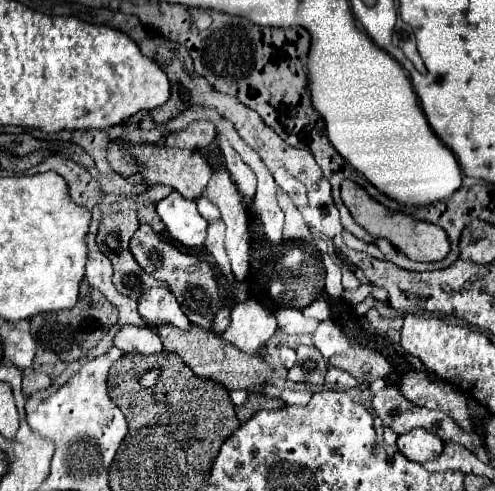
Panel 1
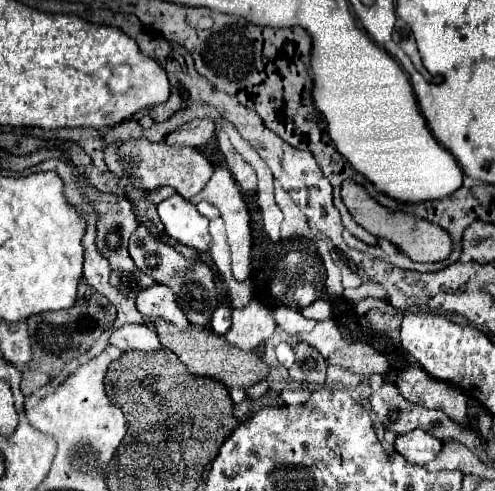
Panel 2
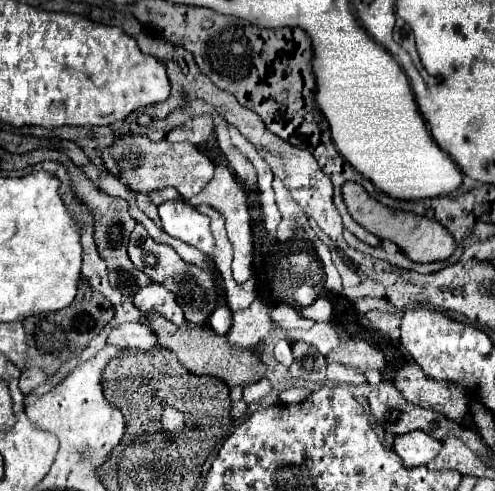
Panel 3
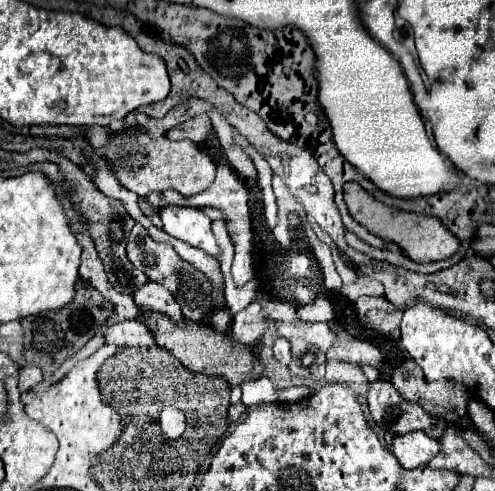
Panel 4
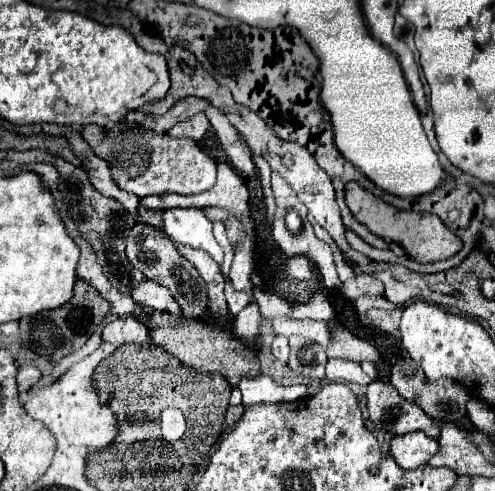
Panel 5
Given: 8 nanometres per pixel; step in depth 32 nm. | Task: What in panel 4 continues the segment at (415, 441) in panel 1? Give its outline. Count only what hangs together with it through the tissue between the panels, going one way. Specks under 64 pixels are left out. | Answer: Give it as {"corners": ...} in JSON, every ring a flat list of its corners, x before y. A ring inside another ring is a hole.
{"corners":[[416,430,410,434,394,436,392,452,404,468,418,468,428,464,440,452,440,442]]}

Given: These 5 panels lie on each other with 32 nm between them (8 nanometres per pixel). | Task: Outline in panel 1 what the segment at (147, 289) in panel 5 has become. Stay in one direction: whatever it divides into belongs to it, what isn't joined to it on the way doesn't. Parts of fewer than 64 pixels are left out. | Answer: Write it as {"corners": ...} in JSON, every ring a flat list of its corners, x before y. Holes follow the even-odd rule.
{"corners":[[152,288,138,300,138,308,140,316,154,328,160,324,170,324,180,330,190,328,190,320,168,288]]}

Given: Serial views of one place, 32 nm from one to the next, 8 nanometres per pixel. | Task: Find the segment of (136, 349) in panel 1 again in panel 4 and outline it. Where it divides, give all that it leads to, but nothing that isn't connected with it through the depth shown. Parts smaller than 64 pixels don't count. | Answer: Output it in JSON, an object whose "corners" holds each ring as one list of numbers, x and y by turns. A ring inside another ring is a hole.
{"corners":[[126,320,126,322,118,322,114,326,108,326,106,342,116,344,118,348,122,348,122,346,150,348,156,344,156,340,154,340,152,332,146,328,146,324,142,324,138,320]]}

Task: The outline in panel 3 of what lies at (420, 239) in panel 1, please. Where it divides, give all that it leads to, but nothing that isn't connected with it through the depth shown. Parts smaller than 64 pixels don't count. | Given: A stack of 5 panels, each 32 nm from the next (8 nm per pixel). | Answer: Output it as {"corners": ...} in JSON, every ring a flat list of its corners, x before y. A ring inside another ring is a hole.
{"corners":[[346,182,342,186,342,198,344,198,344,204,346,204,350,216,360,226,364,226,368,232,372,232,380,240,394,242,414,262,446,260,456,250,456,242,454,242,452,234,444,226,440,226,436,220,428,220,428,218,416,216,412,212,398,212,392,208,386,208,380,202,376,202,358,182]]}

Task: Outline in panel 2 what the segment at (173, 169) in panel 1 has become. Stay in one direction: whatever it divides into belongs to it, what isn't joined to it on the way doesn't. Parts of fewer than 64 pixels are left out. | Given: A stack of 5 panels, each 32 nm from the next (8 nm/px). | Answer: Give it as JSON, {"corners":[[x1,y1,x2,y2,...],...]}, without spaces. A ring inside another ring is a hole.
{"corners":[[144,138,140,140,126,140,120,142,118,152,128,166,128,176,134,180,134,186,150,192,158,186,172,186,182,198,194,198,210,180,214,168,210,162,194,148,190,146,168,146,166,142,148,142]]}

